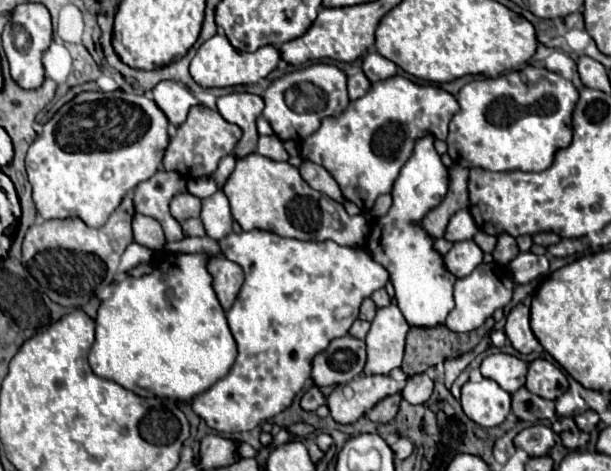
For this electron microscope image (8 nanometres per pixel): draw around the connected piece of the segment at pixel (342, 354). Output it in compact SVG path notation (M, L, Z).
M350 335L332 339L328 349L318 353L312 363L312 381L318 387L344 385L358 377L366 363L366 345Z

